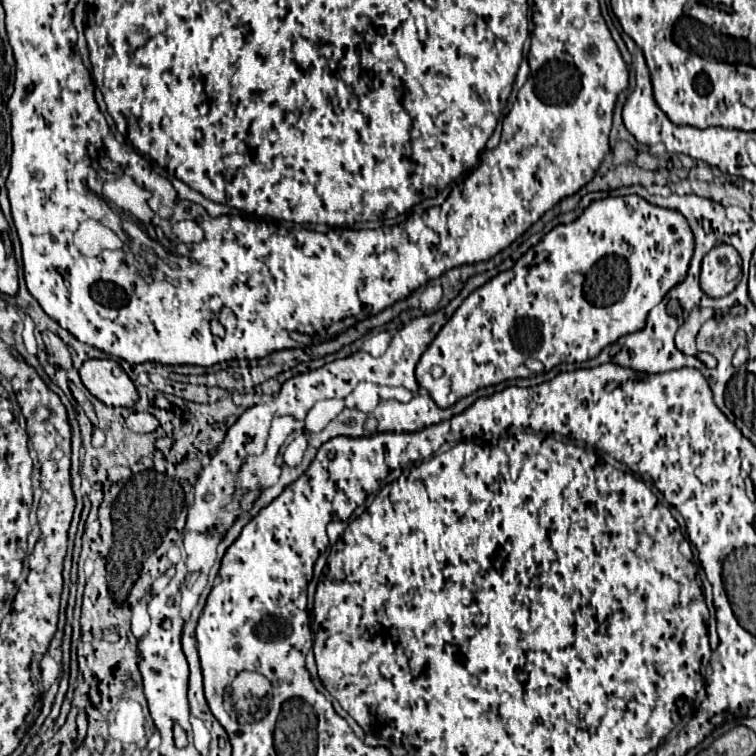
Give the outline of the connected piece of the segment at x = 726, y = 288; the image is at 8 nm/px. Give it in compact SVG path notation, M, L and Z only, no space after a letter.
M716 245L706 253L702 261L700 287L708 297L724 297L736 287L734 281L726 279L726 273L734 263L740 263L740 255L732 245Z

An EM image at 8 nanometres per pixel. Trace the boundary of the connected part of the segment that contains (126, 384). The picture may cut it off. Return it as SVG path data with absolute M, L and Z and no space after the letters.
M88 359L80 367L84 387L110 407L134 407L138 391L126 371L114 359Z

